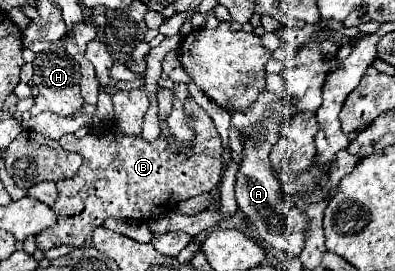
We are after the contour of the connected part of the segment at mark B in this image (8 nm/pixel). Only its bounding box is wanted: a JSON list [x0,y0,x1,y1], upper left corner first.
[37,97,223,251]

